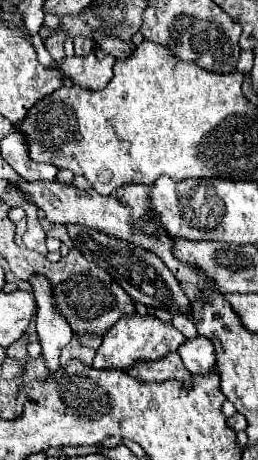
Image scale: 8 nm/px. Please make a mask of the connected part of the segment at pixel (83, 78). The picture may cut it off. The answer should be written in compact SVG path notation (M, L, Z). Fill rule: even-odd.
M99 46L91 50L89 56L71 56L57 62L57 70L63 78L69 78L75 86L85 90L101 90L107 86L113 74L115 58L105 54Z

